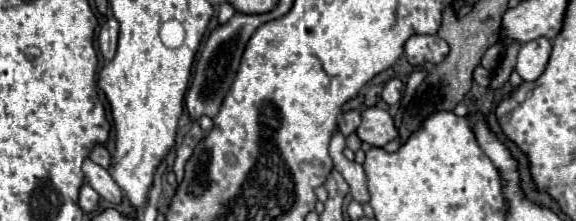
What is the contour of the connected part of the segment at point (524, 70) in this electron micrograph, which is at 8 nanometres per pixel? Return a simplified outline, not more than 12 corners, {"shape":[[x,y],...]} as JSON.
{"shape":[[547,38],[523,44],[517,66],[525,82],[535,82],[547,66]]}

